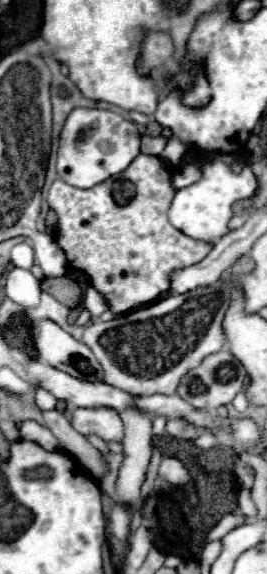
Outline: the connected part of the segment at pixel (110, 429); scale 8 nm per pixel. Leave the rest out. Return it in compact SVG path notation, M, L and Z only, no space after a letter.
M76 408L72 424L76 430L80 428L80 434L96 434L106 442L122 436L122 420L110 408Z

